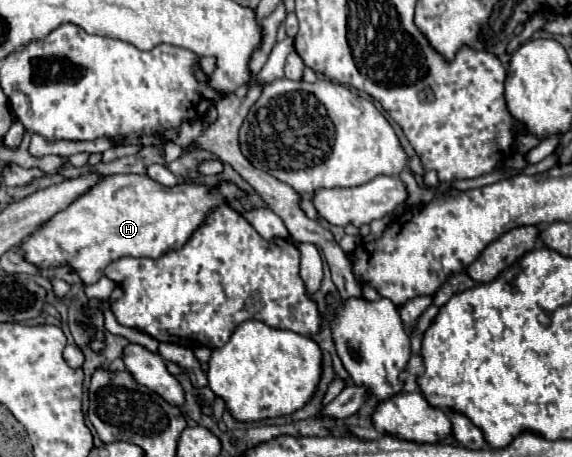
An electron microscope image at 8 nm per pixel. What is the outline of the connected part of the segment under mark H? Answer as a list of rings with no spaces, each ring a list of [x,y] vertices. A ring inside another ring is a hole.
[[[113,174],[101,178],[65,210],[29,234],[19,244],[19,250],[37,268],[67,266],[79,276],[103,276],[107,264],[121,256],[161,258],[169,250],[181,248],[215,206],[223,204],[225,198],[239,196],[243,192],[227,182],[213,190],[191,182],[165,188],[149,176]]]

